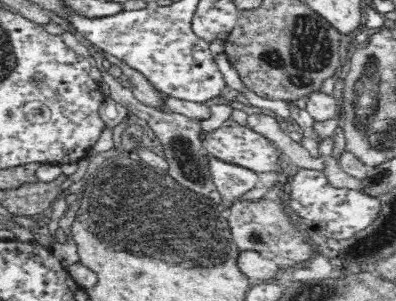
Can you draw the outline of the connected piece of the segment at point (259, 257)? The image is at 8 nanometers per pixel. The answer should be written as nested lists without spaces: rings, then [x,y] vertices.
[[[259,247],[239,250],[237,266],[241,268],[241,272],[245,276],[257,283],[273,278],[272,276],[275,276],[275,272],[279,269],[275,259],[261,252]]]

